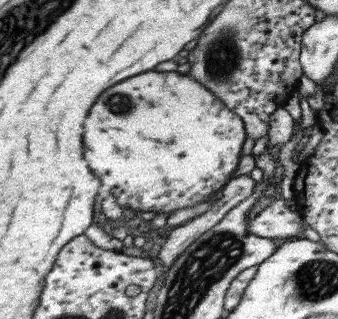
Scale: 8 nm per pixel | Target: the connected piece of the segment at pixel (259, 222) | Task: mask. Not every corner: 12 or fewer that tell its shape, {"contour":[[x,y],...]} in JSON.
{"contour":[[274,200],[249,231],[281,243],[302,238],[302,213]]}

